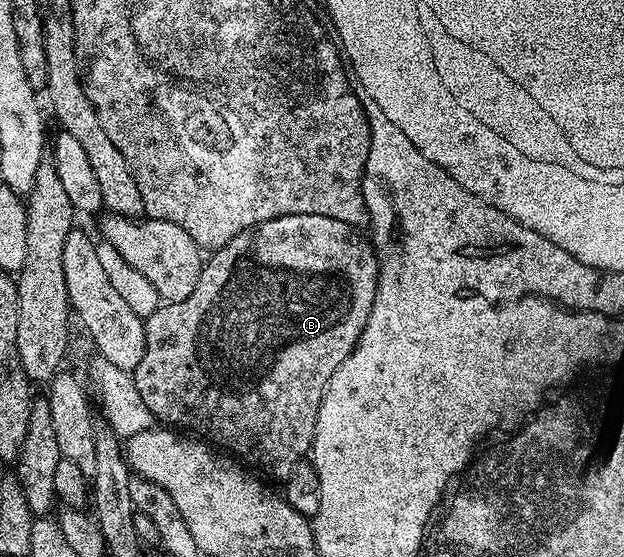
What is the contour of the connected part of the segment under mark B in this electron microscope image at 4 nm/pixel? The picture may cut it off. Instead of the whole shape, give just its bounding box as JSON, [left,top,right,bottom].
[132,214,378,482]

